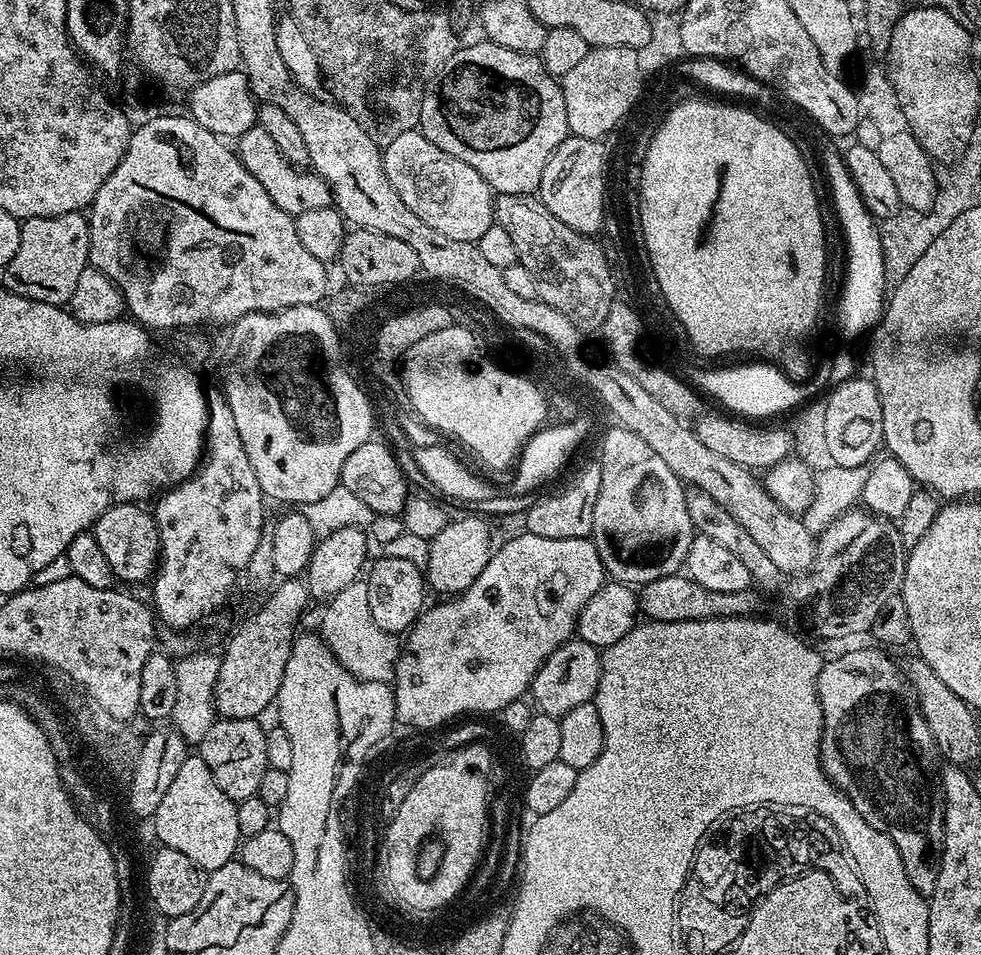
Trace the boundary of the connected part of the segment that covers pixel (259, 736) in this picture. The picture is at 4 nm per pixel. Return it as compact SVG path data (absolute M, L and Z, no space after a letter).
M230 718L213 720L210 730L198 745L198 755L206 766L210 766L210 774L214 774L214 782L231 800L237 802L256 795L262 774L266 774L266 728L260 725L259 719Z

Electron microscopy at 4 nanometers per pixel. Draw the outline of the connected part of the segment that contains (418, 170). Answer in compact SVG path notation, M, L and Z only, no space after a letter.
M419 130L398 134L394 142L382 148L382 155L390 186L398 190L398 198L426 226L434 226L438 234L458 238L458 242L478 241L490 230L494 223L494 193L474 166L466 166L454 154L446 154L446 150L434 146Z

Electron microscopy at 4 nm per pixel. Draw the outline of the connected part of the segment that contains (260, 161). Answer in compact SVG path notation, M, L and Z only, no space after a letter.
M259 126L246 130L246 134L238 137L238 155L240 160L262 182L266 194L274 198L274 206L282 206L292 217L302 214L305 208L327 208L333 203L330 186L315 172L311 170L301 170L297 165L292 164L282 156L282 150L274 146L274 141L270 139L270 134Z

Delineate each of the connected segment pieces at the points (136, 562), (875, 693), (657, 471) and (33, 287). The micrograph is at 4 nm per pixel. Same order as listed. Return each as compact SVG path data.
M113 502L103 514L96 519L90 531L98 538L98 547L110 562L117 581L125 580L128 584L140 584L151 581L160 563L160 535L155 515L139 503L117 504Z
M876 646L871 647L872 648L860 648L853 654L852 668L839 668L836 664L825 663L820 669L820 673L816 679L816 697L820 703L822 722L824 723L824 728L820 732L820 765L824 768L828 779L832 781L832 785L840 789L840 791L847 796L848 801L854 806L854 810L858 810L858 814L862 814L862 818L866 818L868 825L874 830L886 834L886 838L890 838L890 842L894 842L894 846L898 846L900 857L906 866L906 878L910 878L910 886L914 886L914 890L920 896L927 898L934 894L934 882L938 882L936 870L940 867L942 842L944 841L944 802L934 791L933 785L932 788L928 785L928 780L924 777L923 770L912 761L912 756L908 752L933 751L934 741L932 731L926 722L926 718L920 713L920 705L914 699L913 693L906 683L906 676L902 671L901 665L899 668L899 666L884 653L887 651L881 650Z
M612 426L612 429L605 434L604 441L600 444L598 463L600 465L600 473L602 474L602 490L598 494L598 502L594 502L594 526L592 527L590 539L595 544L598 554L602 558L605 573L615 583L627 584L629 586L643 586L663 576L677 575L685 567L694 535L689 511L686 510L685 485L676 477L674 470L670 470L670 466L666 466L666 462L662 462L662 458L658 458L658 454L654 454L654 450L650 450L650 446L646 446L646 442L642 442L642 438L638 438L638 434L634 434L623 426Z
M84 212L58 214L54 218L30 218L20 226L18 250L2 269L3 287L22 298L47 304L67 305L82 270L89 267L90 230Z

